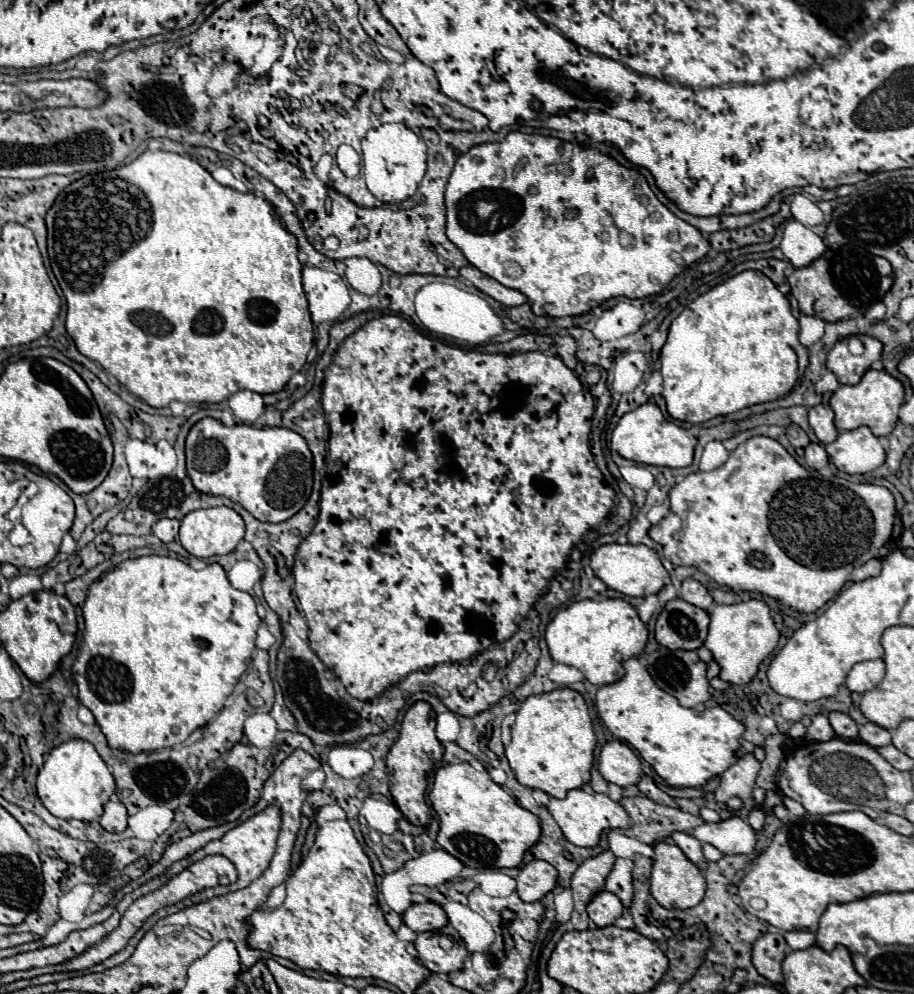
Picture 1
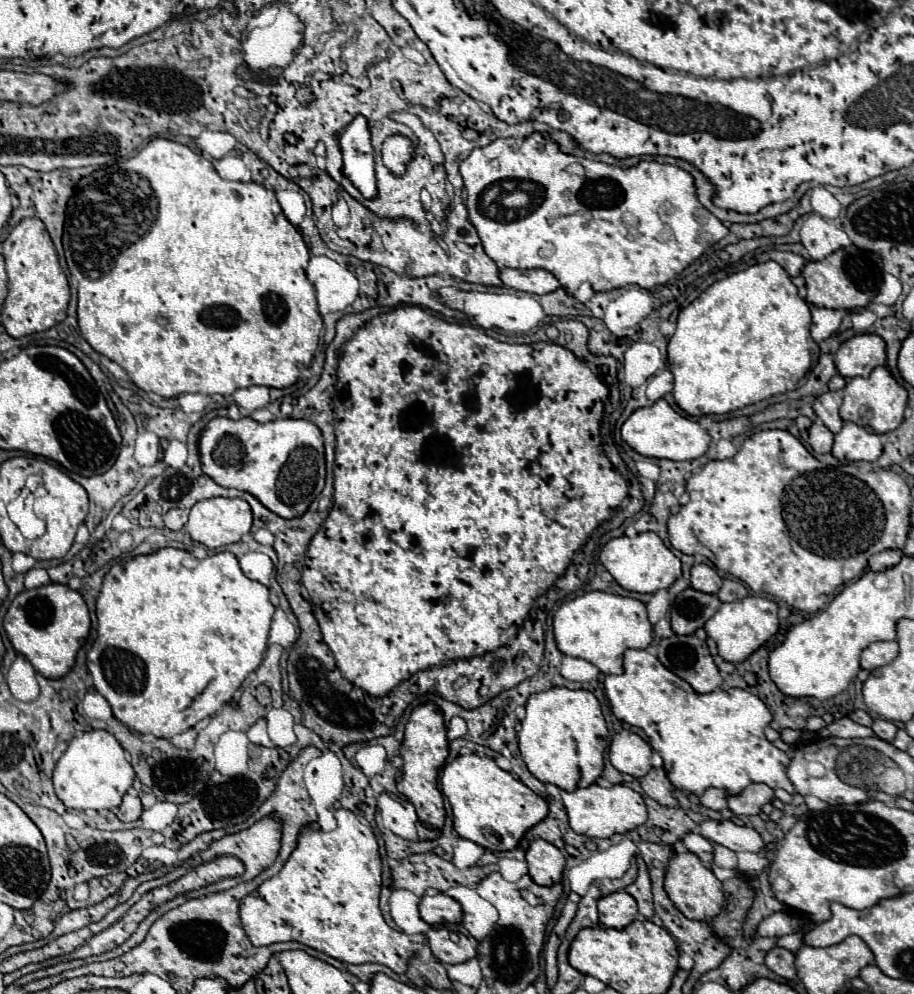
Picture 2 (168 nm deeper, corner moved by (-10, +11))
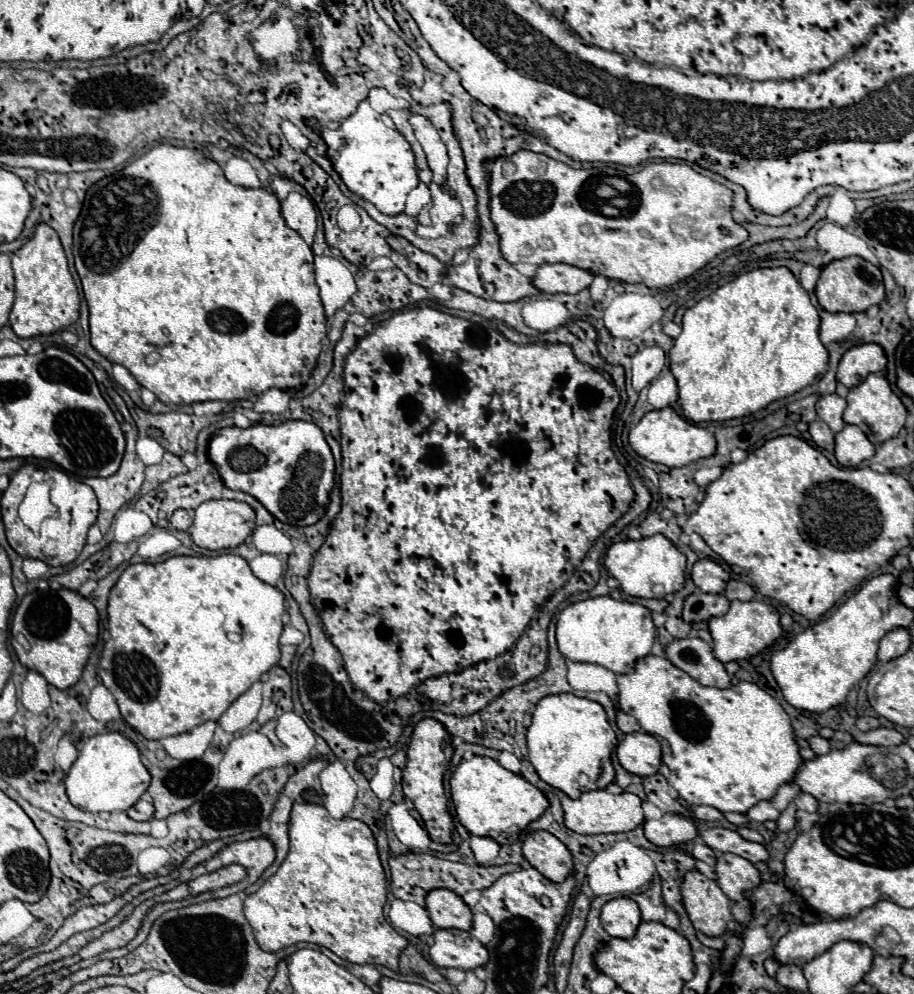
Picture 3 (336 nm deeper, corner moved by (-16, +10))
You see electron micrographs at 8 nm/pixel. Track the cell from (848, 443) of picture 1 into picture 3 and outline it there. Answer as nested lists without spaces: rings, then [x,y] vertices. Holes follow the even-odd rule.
[[[846,425],[840,433],[836,433],[836,461],[842,467],[856,467],[858,463],[874,457],[876,447],[864,435],[864,431],[856,425]]]

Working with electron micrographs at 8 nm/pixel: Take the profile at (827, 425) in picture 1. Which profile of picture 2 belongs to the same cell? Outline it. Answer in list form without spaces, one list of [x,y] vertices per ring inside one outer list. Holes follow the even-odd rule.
[[[826,392],[822,396],[818,396],[812,404],[816,416],[824,422],[824,426],[830,432],[838,432],[842,428],[842,418],[838,416],[838,408],[842,406],[842,392]]]

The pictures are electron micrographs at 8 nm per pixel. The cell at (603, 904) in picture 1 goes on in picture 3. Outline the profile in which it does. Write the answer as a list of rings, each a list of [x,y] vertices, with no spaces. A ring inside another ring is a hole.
[[[618,897],[602,907],[602,925],[610,937],[630,939],[640,925],[640,909],[630,897]]]

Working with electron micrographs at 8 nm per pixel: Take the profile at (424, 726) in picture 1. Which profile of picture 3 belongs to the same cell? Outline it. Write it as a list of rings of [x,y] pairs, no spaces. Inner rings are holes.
[[[422,719],[412,733],[412,743],[408,747],[408,761],[404,767],[402,787],[404,795],[414,803],[416,811],[420,813],[428,835],[432,841],[438,843],[452,843],[452,817],[448,813],[448,797],[444,791],[444,771],[450,765],[454,755],[454,747],[450,741],[450,733],[446,727],[436,719]]]

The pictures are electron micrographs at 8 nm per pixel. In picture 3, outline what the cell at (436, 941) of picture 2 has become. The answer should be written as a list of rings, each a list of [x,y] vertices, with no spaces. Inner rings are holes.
[[[436,929],[430,945],[430,959],[438,967],[458,967],[470,971],[488,963],[488,951],[464,931]]]

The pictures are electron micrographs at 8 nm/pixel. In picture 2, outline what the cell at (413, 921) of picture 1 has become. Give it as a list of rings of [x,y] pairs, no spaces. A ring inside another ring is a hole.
[[[434,892],[434,894],[422,896],[420,916],[430,926],[448,924],[448,922],[452,922],[452,924],[462,922],[460,904],[454,898],[450,898],[448,894],[444,894],[444,892]]]

